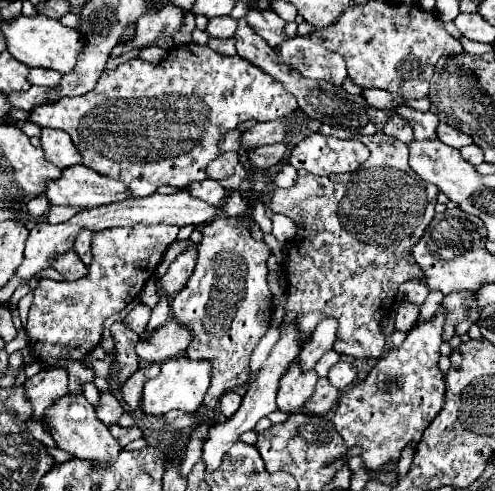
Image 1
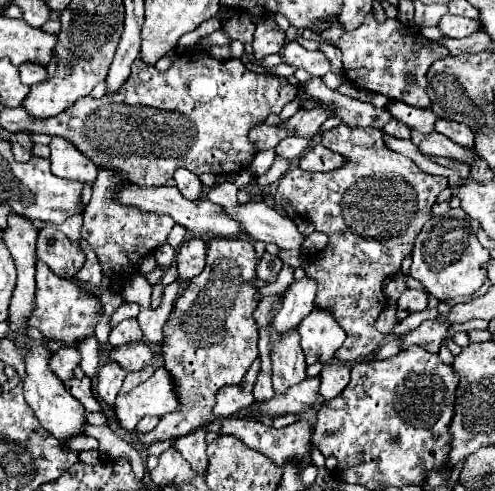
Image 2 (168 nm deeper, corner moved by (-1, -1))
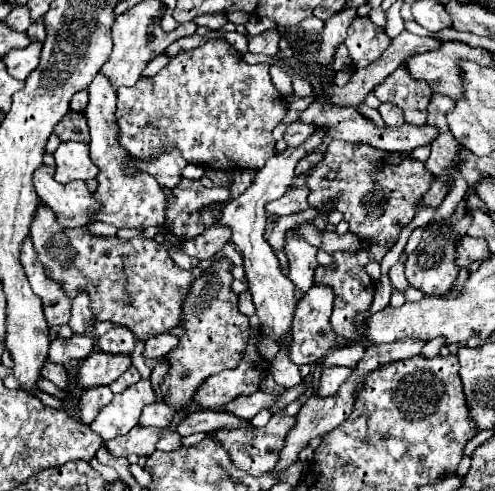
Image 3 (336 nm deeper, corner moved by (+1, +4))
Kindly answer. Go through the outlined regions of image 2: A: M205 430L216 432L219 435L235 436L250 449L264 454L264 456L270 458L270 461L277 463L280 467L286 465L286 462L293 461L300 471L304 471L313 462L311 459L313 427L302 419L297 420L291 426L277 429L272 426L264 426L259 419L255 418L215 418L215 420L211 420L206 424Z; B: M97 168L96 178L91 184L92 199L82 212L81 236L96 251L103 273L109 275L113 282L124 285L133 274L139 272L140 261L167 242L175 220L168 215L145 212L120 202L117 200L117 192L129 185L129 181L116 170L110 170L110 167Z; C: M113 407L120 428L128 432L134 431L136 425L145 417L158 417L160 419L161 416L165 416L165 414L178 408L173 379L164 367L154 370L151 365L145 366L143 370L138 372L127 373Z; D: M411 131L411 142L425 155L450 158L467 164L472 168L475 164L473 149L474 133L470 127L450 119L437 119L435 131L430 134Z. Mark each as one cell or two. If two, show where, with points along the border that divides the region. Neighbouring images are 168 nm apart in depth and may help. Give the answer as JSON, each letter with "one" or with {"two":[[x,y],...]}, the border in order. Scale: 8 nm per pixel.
{"A":"one","B":"one","C":{"two":[[155,370],[125,394],[119,395]]},"D":{"two":[[434,131],[442,133],[460,145],[472,147]]}}

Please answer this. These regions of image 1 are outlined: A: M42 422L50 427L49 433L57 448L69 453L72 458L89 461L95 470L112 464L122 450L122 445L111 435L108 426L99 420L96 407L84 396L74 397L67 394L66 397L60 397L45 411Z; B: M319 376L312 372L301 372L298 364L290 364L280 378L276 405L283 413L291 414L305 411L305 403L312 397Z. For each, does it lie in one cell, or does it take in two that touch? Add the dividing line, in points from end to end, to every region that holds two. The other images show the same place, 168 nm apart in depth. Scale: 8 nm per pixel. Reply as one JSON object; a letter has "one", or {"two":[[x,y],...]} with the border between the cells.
{"A":"one","B":"one"}

